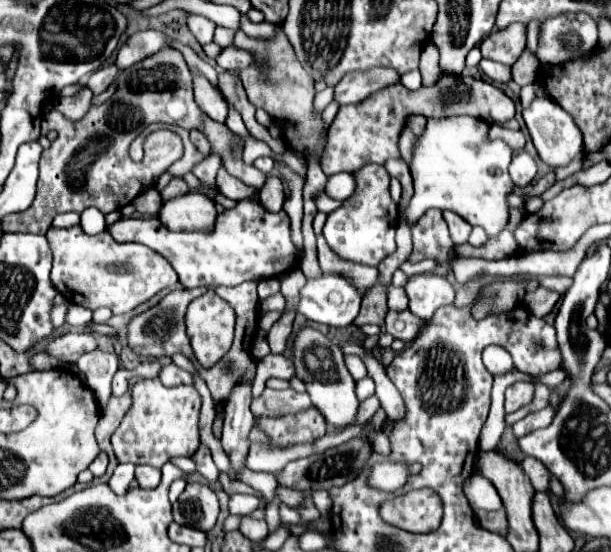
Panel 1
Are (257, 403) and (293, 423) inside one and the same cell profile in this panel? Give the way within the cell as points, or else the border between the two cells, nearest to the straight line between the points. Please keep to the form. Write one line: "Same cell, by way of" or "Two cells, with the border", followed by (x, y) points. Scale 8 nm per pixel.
Two cells, with the border (256, 418), (280, 417), (288, 414), (297, 414), (302, 410), (307, 410), (309, 407), (312, 407), (313, 405)

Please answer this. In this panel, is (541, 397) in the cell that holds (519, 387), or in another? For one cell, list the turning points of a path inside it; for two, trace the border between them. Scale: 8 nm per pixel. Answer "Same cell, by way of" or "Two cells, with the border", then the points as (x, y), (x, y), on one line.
Two cells, with the border (507, 413), (514, 413), (516, 410), (532, 402), (536, 383)

